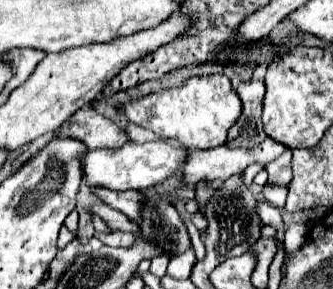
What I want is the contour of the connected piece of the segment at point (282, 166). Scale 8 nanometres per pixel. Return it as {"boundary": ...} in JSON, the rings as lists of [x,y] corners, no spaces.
{"boundary":[[[285,151],[279,159],[275,159],[265,169],[269,173],[267,185],[271,183],[271,185],[283,185],[283,187],[287,187],[289,185],[289,179],[291,179],[291,153]]]}

